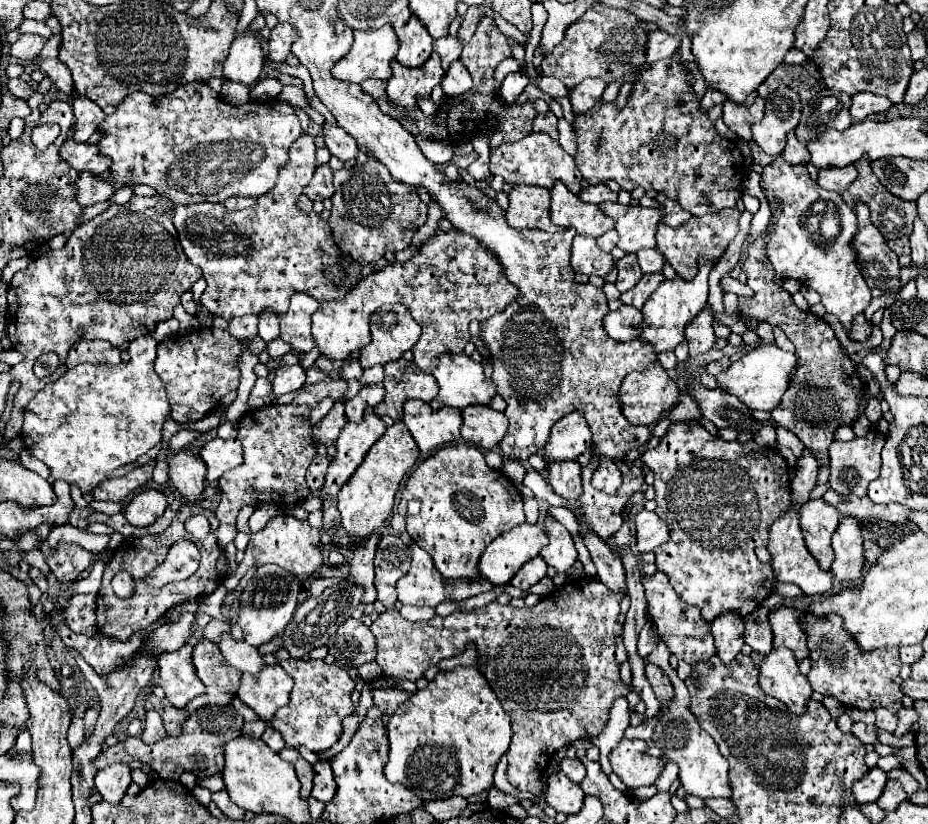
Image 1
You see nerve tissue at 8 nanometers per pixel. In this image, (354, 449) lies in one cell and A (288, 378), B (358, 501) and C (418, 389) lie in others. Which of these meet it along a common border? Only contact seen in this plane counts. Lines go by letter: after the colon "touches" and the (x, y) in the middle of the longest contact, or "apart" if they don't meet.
A: apart
B: touches (346, 482)
C: touches (376, 413)

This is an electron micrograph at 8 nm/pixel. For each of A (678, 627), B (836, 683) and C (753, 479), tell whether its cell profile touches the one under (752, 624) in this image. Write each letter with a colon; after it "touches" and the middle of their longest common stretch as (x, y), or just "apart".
A: apart
B: apart
C: touches (754, 609)

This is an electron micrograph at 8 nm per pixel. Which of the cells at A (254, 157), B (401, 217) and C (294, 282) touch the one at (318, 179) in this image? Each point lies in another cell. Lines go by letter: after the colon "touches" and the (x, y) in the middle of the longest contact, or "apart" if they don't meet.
A: apart
B: touches (333, 185)
C: touches (310, 179)

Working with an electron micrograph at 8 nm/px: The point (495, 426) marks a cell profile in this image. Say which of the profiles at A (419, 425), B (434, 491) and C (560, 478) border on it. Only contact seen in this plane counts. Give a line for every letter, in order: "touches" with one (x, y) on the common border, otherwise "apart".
A: touches (460, 425)
B: touches (472, 443)
C: apart

